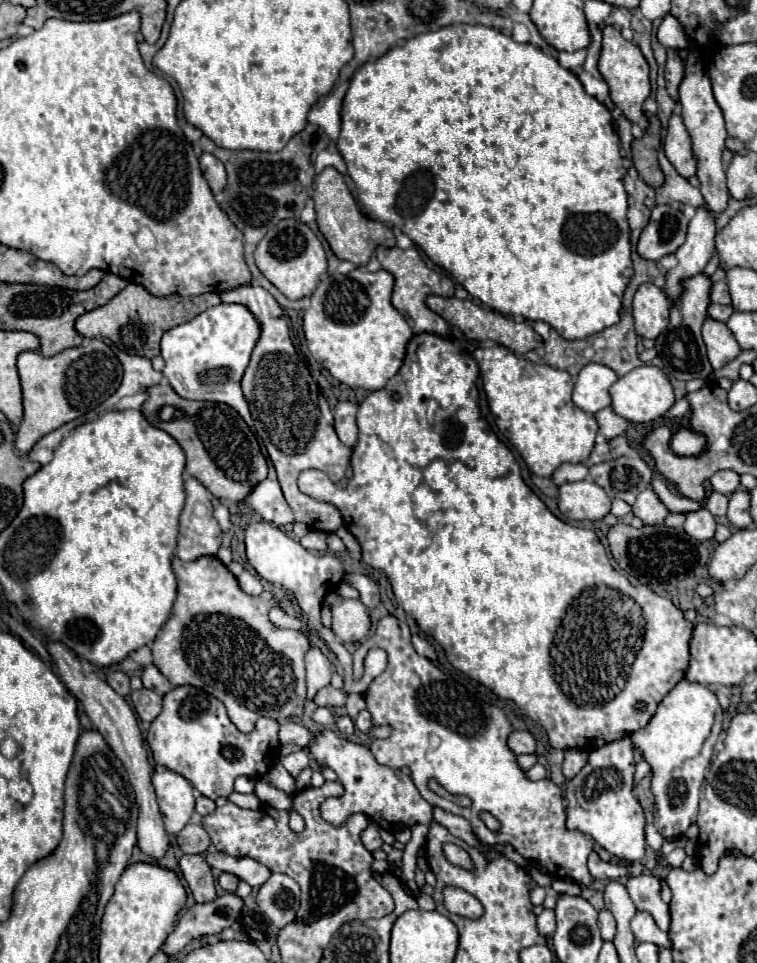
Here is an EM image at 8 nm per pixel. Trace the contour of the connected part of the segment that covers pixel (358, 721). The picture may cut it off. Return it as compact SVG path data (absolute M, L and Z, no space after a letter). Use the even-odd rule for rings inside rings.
M367 709L359 711L359 715L355 717L355 727L359 731L363 731L363 733L369 733L373 729L373 717L371 717L371 713Z

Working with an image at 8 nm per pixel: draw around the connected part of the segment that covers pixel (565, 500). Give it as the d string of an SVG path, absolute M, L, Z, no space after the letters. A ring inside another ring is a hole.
M593 481L563 483L559 487L559 511L573 521L597 521L611 511L611 499Z

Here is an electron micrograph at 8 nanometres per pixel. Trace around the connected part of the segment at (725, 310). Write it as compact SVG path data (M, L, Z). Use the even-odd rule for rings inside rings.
M709 305L709 309L707 309L709 317L713 317L713 319L717 319L717 321L727 321L733 311L735 311L735 309L733 309L731 305Z

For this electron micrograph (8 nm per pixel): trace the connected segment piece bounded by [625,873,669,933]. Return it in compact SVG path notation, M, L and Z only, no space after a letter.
M651 873L633 875L627 881L627 891L641 911L649 911L661 931L669 931L669 907L661 899L661 881Z

